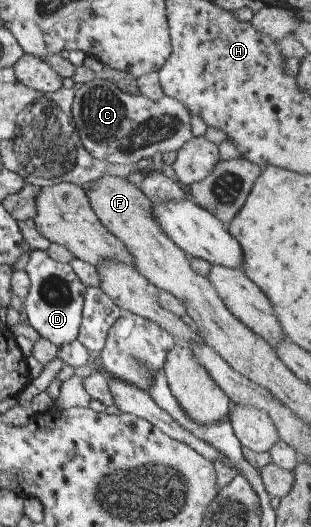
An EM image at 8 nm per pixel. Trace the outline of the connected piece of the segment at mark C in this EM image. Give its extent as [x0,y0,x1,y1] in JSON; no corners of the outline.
[71,79,190,164]

